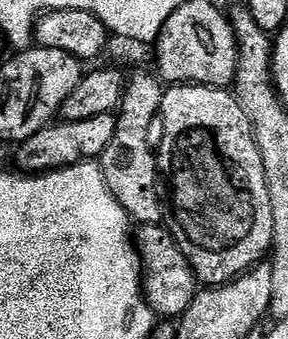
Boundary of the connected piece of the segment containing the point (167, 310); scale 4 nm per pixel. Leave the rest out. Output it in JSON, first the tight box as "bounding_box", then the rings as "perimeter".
{"bounding_box":[136,224,200,320],"perimeter":[[[146,224],[137,231],[136,242],[144,265],[144,293],[157,315],[166,320],[178,320],[185,314],[200,289],[200,279],[195,273],[188,254],[178,247],[173,229],[165,230],[162,224]]]}

